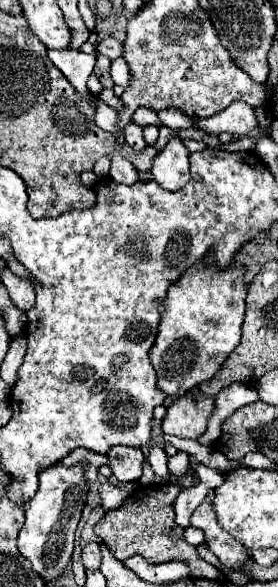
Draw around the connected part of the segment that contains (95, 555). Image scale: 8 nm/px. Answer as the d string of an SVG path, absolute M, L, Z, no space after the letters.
M86 544L82 550L82 564L86 570L98 570L102 562L102 552L98 544Z

